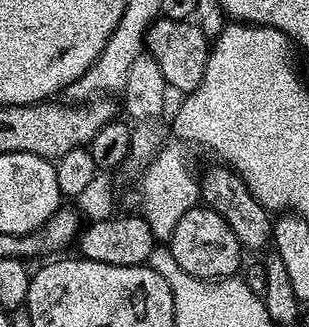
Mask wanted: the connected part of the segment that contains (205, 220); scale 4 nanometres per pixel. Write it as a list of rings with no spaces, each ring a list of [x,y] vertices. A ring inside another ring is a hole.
[[[199,205],[188,209],[180,221],[176,221],[174,230],[169,232],[170,255],[174,258],[173,266],[181,271],[183,275],[191,275],[200,281],[206,279],[226,279],[234,275],[243,266],[242,255],[244,248],[238,242],[232,229],[212,208]]]

